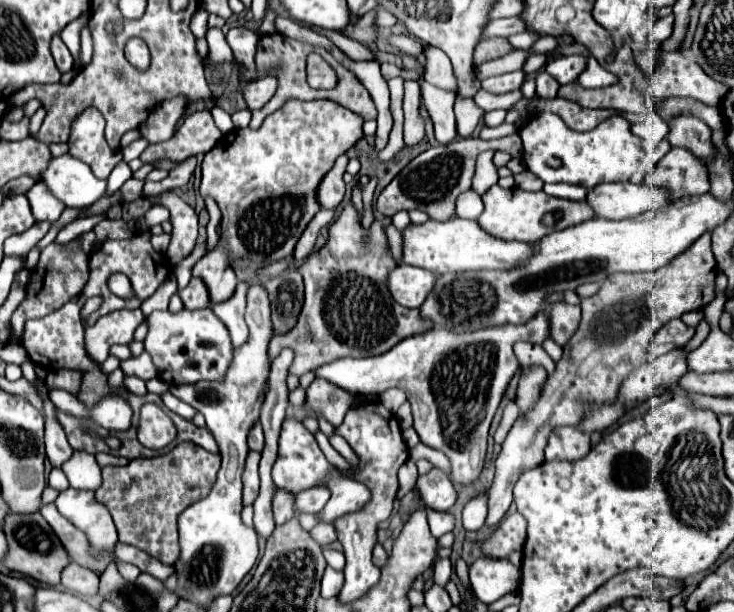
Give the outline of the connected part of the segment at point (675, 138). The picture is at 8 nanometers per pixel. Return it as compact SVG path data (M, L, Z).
M682 113L672 117L668 127L670 131L666 135L666 141L670 145L686 147L702 161L708 161L714 155L714 145L710 141L712 131L708 129L708 125L704 125L704 121L692 117L692 113Z

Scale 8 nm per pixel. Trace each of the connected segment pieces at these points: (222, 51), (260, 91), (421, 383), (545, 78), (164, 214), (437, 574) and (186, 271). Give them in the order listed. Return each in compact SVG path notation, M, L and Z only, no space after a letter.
M220 27L208 29L206 41L208 41L208 47L210 47L210 61L224 63L224 61L232 59L232 51L230 51L230 47L228 47L228 43L226 43L224 33L222 33Z
M273 77L246 83L246 85L242 83L242 87L244 87L243 96L249 110L262 108L266 101L272 98L277 86L277 80Z
M542 309L524 325L498 325L474 333L452 333L434 327L428 333L406 337L382 355L366 359L336 359L318 367L314 373L318 379L326 379L328 383L360 397L378 395L378 391L382 393L388 387L404 389L412 403L414 429L420 435L420 441L444 451L452 463L450 479L466 485L482 471L490 423L512 377L520 369L514 355L514 343L526 341L542 345L548 337L550 321L548 313Z
M540 69L536 73L536 95L544 97L544 99L554 99L558 93L558 83L556 79L552 79L544 69Z
M161 205L152 206L145 214L146 222L151 228L152 226L159 225L164 221L170 219L170 214L167 208Z
M440 559L438 565L436 565L436 571L434 571L434 581L444 589L446 583L450 581L450 573L452 573L450 559Z
M196 245L188 257L184 257L180 263L176 263L174 275L178 279L178 289L184 289L188 285L188 281L192 279L192 265L204 255L204 249L206 249L206 245Z

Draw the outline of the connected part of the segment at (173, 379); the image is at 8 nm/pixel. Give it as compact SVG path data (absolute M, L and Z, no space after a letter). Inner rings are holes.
M212 309L168 313L154 311L148 317L148 335L144 339L146 351L152 355L158 369L158 377L168 385L196 385L200 381L224 381L224 375L232 363L232 341L224 323L212 313Z

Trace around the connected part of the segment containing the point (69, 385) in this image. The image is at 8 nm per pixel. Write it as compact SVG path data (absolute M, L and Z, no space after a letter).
M50 371L48 377L46 377L46 389L52 391L52 389L66 389L70 393L76 393L78 391L78 385L80 385L80 373L76 371Z

